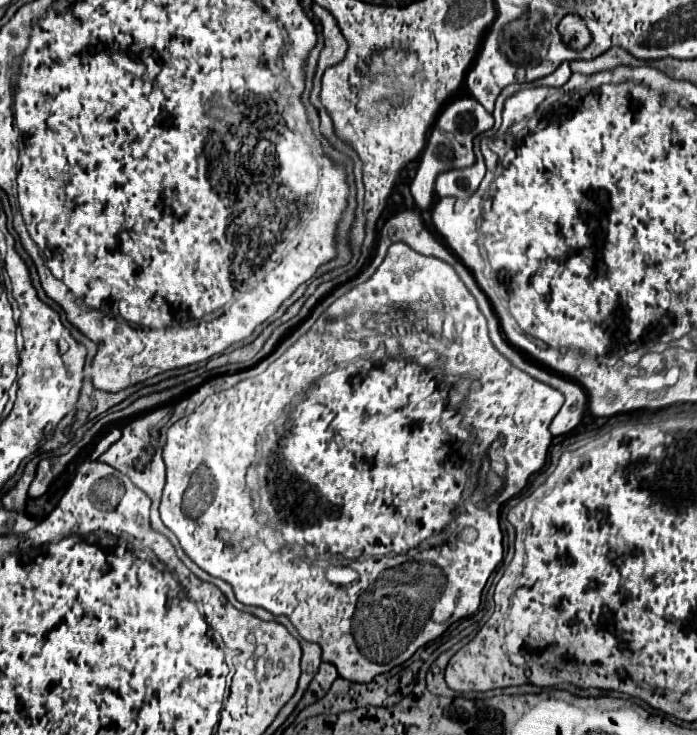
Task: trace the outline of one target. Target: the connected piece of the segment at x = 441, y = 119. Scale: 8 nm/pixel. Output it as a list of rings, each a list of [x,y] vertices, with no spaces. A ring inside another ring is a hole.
[[[456,96],[442,108],[442,112],[438,114],[438,118],[432,126],[428,144],[424,148],[422,162],[420,162],[420,172],[416,174],[416,178],[410,186],[412,196],[414,196],[420,210],[430,208],[430,204],[434,200],[434,180],[440,172],[452,170],[452,168],[466,168],[466,166],[474,164],[472,138],[482,130],[490,130],[492,126],[494,126],[492,114],[486,112],[482,108],[482,104],[478,104],[478,100],[474,100],[472,96]]]

